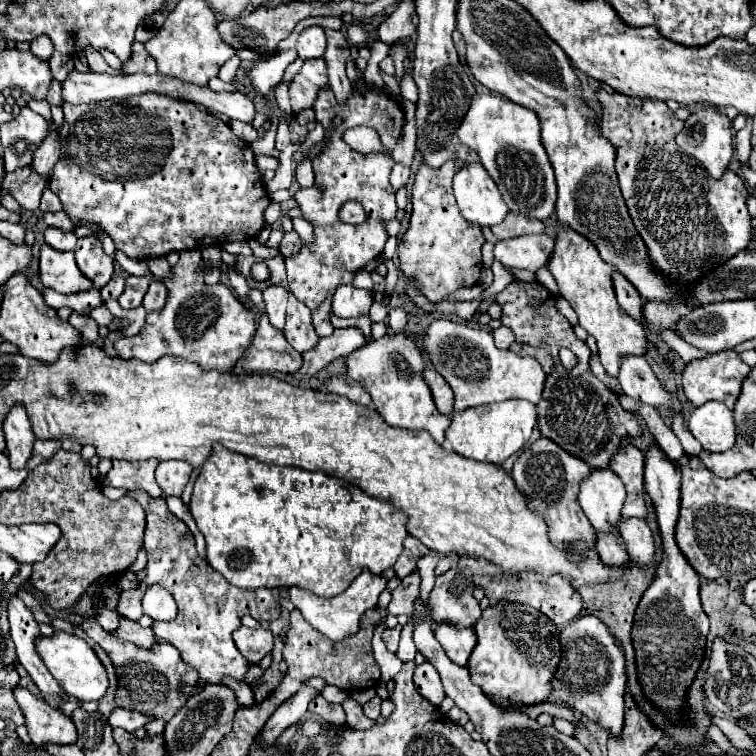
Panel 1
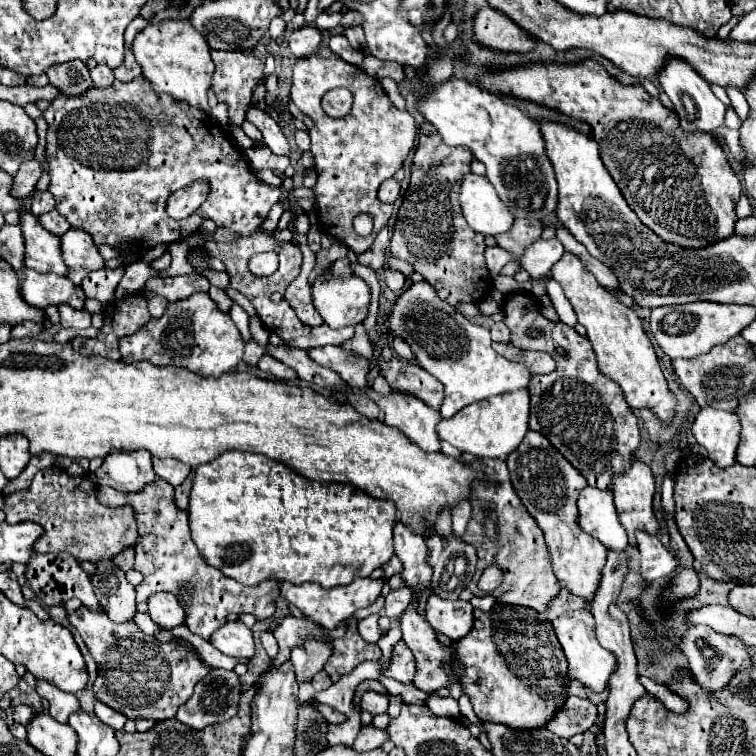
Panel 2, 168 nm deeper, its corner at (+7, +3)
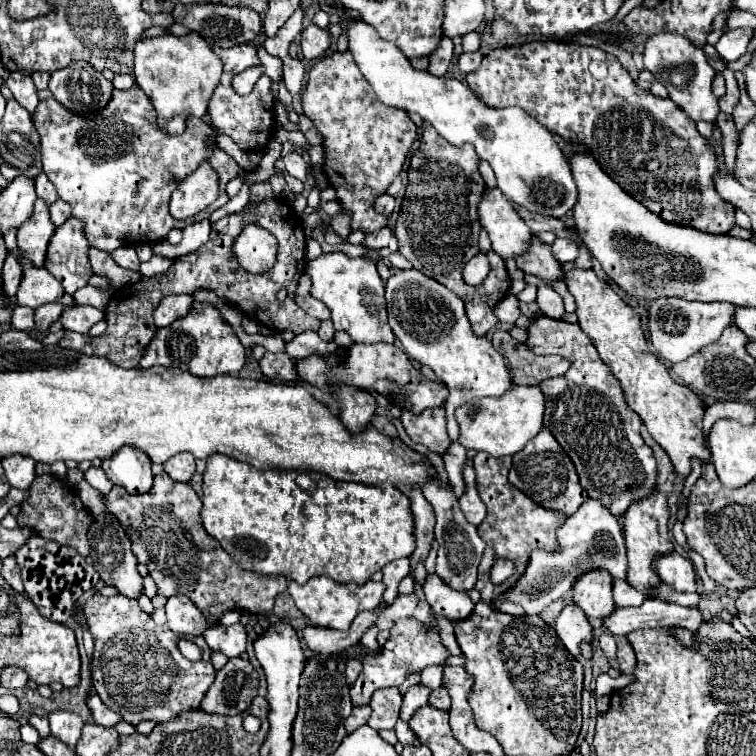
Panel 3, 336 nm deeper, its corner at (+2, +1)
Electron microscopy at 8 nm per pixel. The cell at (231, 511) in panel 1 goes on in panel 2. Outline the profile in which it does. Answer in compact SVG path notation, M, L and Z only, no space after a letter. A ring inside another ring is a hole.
M237 450L223 452L213 462L197 466L191 496L189 496L189 528L191 528L191 536L193 536L193 542L197 544L199 552L203 554L203 558L207 560L209 566L219 568L225 576L235 578L237 582L241 582L245 586L255 586L263 580L277 580L277 582L287 580L293 584L319 582L323 588L333 588L333 586L345 586L355 578L367 578L375 568L381 568L395 554L393 552L393 524L395 524L395 520L397 520L397 510L391 500L377 500L377 498L369 496L367 492L353 488L351 484L317 482L317 480L309 480L309 478L305 480L301 474L293 472L291 468L287 468L281 462L269 460L267 456L245 454L245 452L237 452Z

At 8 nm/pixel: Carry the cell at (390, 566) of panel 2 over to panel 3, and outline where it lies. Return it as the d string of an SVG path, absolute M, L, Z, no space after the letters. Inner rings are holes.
M400 558L400 560L394 560L390 562L382 572L384 572L384 584L386 584L386 592L384 592L384 602L386 604L392 604L394 598L398 596L398 584L404 576L408 576L410 572L410 566L408 566L408 558Z

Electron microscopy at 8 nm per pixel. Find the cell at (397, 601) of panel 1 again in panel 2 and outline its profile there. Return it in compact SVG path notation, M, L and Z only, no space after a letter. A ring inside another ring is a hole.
M399 588L399 590L391 590L385 598L385 608L381 610L383 616L387 618L399 618L401 612L405 612L405 608L409 606L413 594L409 588Z

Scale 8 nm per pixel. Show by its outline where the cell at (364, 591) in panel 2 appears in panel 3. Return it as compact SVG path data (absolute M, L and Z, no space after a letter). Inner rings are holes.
M326 576L310 578L302 586L296 584L296 582L288 582L290 596L294 598L298 610L302 610L302 614L306 618L310 618L312 624L322 626L322 628L340 630L340 632L344 632L346 628L350 628L350 622L354 620L354 616L358 612L374 610L382 602L384 590L386 590L386 586L382 582L374 582L374 580L368 580L366 584L358 586L358 584L336 584L330 578L326 578Z

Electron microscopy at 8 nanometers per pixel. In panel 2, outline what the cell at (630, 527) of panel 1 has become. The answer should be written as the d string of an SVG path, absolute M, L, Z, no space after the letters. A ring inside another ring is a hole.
M637 532L637 548L641 552L641 578L653 582L675 572L677 558L659 542L657 536Z

